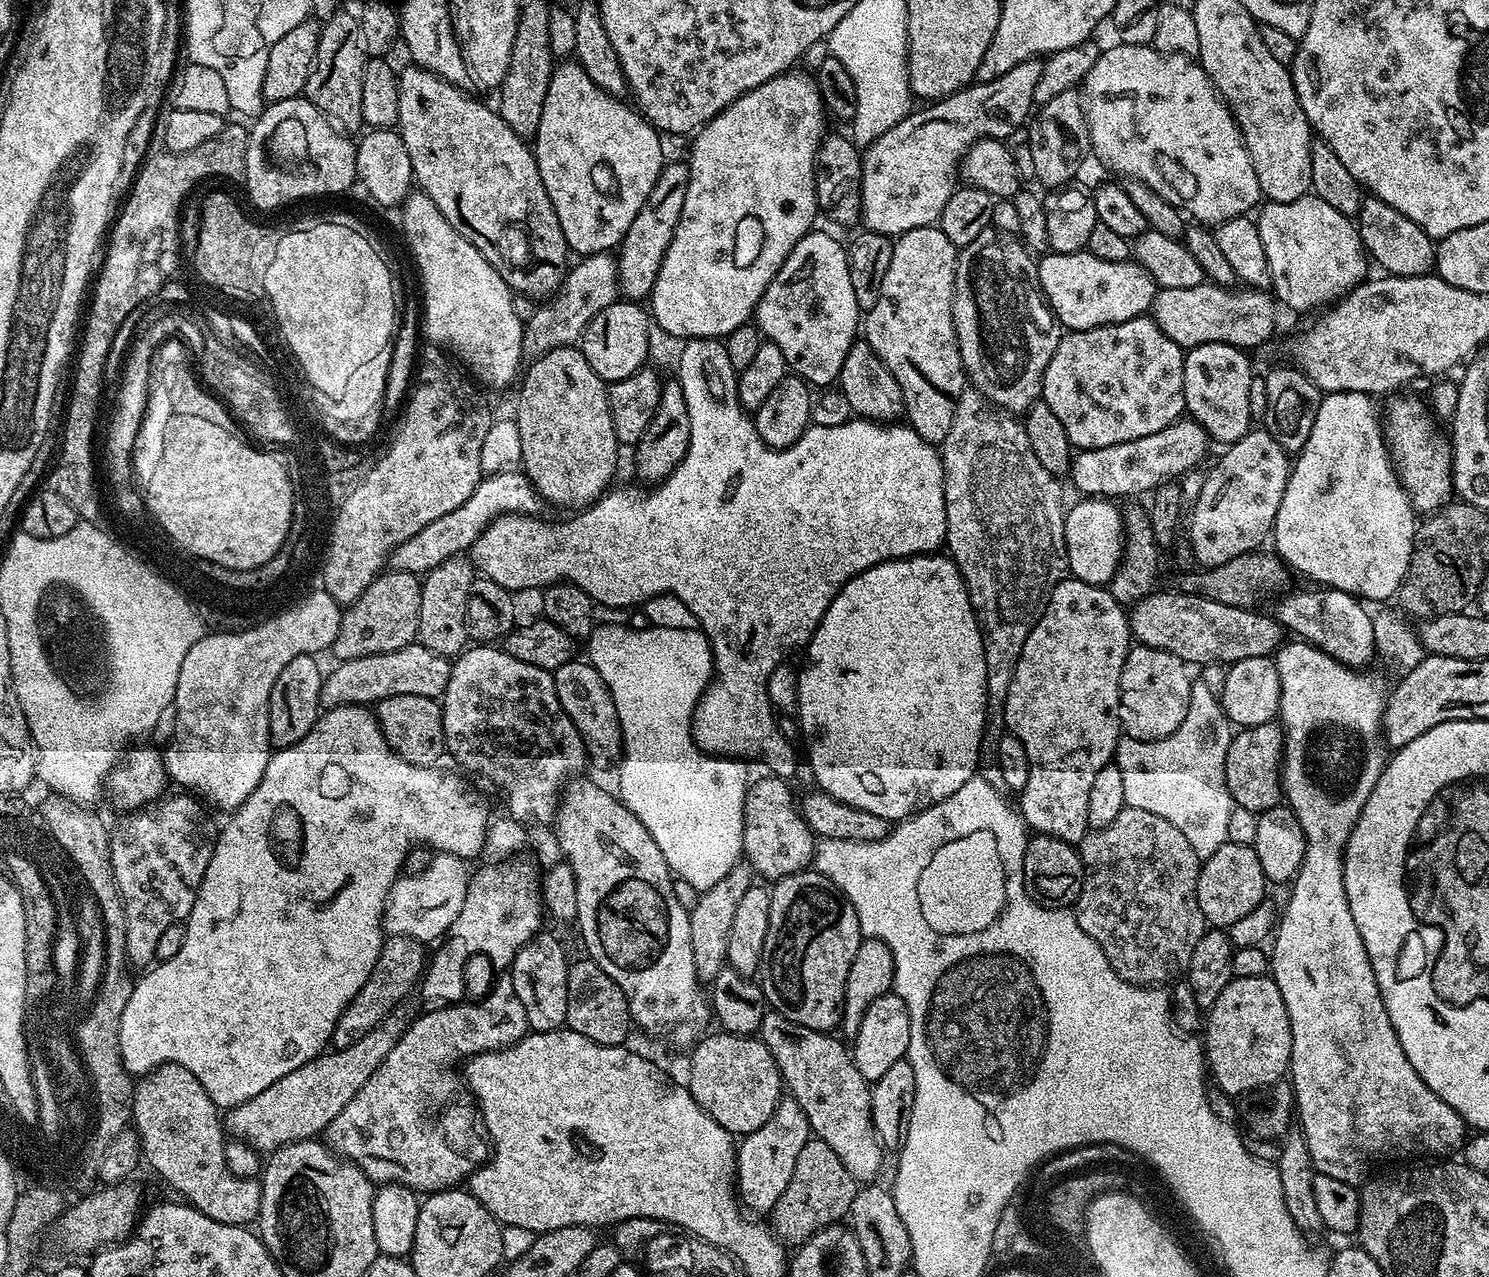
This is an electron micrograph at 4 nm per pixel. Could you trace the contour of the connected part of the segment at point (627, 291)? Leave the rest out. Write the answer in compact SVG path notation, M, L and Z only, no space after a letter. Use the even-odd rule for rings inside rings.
M665 163L658 174L658 182L654 182L654 190L646 198L642 210L630 222L630 230L626 230L624 239L618 245L616 256L616 278L618 288L627 299L640 302L651 297L654 282L658 278L658 270L662 266L662 258L672 241L672 230L682 214L682 202L686 202L686 186L688 185L688 165Z

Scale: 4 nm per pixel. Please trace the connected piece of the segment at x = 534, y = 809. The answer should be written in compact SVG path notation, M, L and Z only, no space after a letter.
M492 644L465 647L451 665L450 682L442 697L447 755L452 755L453 762L460 764L459 771L466 774L481 793L497 792L511 819L525 826L551 825L566 785L583 773L580 771L584 763L590 760L574 722L570 722L566 710L562 710L562 702L558 702L555 675L538 666L530 666L530 662L522 662L503 647Z

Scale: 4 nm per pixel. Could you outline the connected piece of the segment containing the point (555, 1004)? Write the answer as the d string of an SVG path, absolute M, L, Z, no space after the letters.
M547 930L536 933L510 965L510 975L514 994L518 994L518 1002L522 1002L522 1010L526 1010L528 1026L534 1032L549 1032L555 1028L565 1027L566 1002L568 1001L568 965L570 957L564 953L560 940L551 936Z

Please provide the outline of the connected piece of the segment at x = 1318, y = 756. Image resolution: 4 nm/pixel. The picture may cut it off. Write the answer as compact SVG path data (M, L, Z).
M1296 638L1289 642L1284 642L1276 649L1274 653L1274 667L1278 678L1280 679L1280 711L1278 713L1279 723L1282 725L1284 733L1284 754L1282 757L1282 767L1280 770L1280 787L1282 789L1283 799L1286 801L1287 807L1292 809L1292 813L1298 818L1302 834L1306 838L1306 850L1304 851L1304 860L1300 864L1300 870L1296 873L1295 880L1291 881L1290 889L1292 893L1288 896L1288 905L1282 908L1278 916L1278 923L1274 929L1274 939L1271 941L1270 947L1270 975L1275 980L1278 990L1282 990L1282 1002L1286 1002L1286 1014L1290 1014L1290 1030L1292 1031L1292 1062L1290 1065L1290 1085L1294 1097L1295 1115L1300 1115L1299 1131L1304 1133L1304 1141L1308 1147L1308 1153L1312 1159L1312 1165L1315 1166L1317 1173L1330 1178L1338 1178L1338 1182L1346 1182L1347 1184L1359 1185L1373 1171L1372 1160L1404 1160L1400 1162L1408 1162L1411 1156L1432 1156L1428 1158L1448 1158L1451 1152L1459 1153L1466 1143L1466 1125L1464 1119L1450 1106L1446 1106L1446 1102L1442 1102L1442 1098L1438 1098L1438 1094L1434 1094L1434 1090L1430 1090L1430 1086L1426 1086L1426 1082L1422 1082L1422 1078L1418 1078L1418 1070L1414 1070L1414 1066L1410 1066L1410 1062L1406 1058L1406 1050L1402 1050L1402 1042L1398 1042L1398 1034L1394 1030L1394 1026L1390 1022L1390 1016L1386 1014L1386 1006L1380 997L1378 984L1374 978L1374 972L1370 966L1370 958L1366 954L1366 946L1362 942L1362 934L1358 934L1358 926L1354 926L1354 914L1350 914L1350 906L1346 902L1346 886L1344 885L1344 848L1348 845L1350 834L1354 830L1354 826L1358 822L1358 818L1362 814L1362 806L1366 806L1366 800L1370 798L1370 794L1374 790L1374 786L1378 782L1378 778L1386 771L1386 744L1382 739L1382 725L1384 723L1384 705L1386 703L1386 688L1384 692L1384 680L1374 673L1349 668L1346 664L1339 664L1334 658L1330 658L1320 648L1315 648L1312 644L1305 644L1303 640Z

